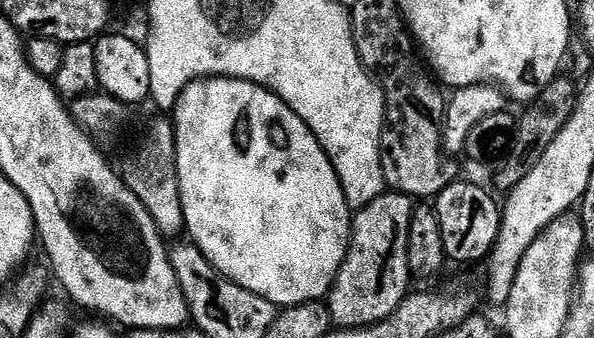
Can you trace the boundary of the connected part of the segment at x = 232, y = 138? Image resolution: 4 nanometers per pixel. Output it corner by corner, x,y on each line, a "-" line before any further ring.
204,77
202,81
194,81
185,87
173,110
175,127
175,158
177,159
177,175
179,176
179,208
181,221
187,224
190,240
209,259
218,273
228,277
233,283
245,287
245,291
253,291
253,295
261,295
269,299
276,307
307,307
310,301
319,301
328,296
335,276
347,257
351,243
351,222
353,210
345,199
343,184
331,162
331,157
316,139
315,132
304,128
303,133
291,133
295,125
300,124
299,116
269,89
262,89
252,81
239,81
235,77

